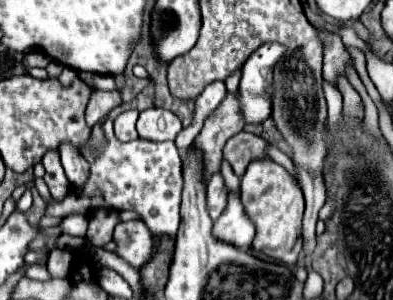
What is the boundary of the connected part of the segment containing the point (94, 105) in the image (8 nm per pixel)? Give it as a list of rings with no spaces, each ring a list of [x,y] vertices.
[[[93,90],[91,100],[87,104],[87,124],[93,126],[97,120],[101,120],[109,110],[121,104],[121,94],[119,92],[103,92],[103,90]]]

